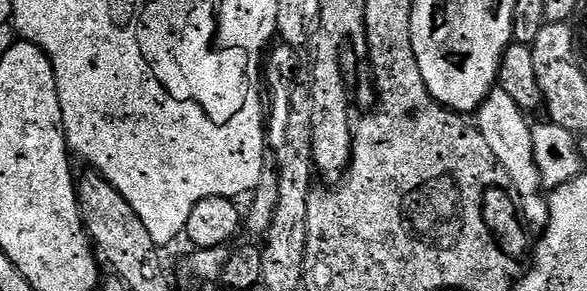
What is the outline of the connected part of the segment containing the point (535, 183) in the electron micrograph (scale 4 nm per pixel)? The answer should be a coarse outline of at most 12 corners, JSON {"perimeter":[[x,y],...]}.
{"perimeter":[[496,86],[474,123],[510,174],[522,220],[548,225],[529,117]]}

